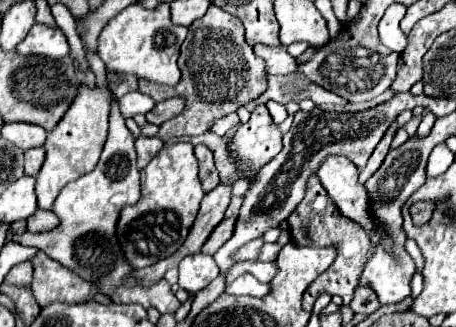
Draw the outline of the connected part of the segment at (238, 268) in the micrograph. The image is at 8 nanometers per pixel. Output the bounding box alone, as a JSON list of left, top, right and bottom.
[226,261,276,285]

